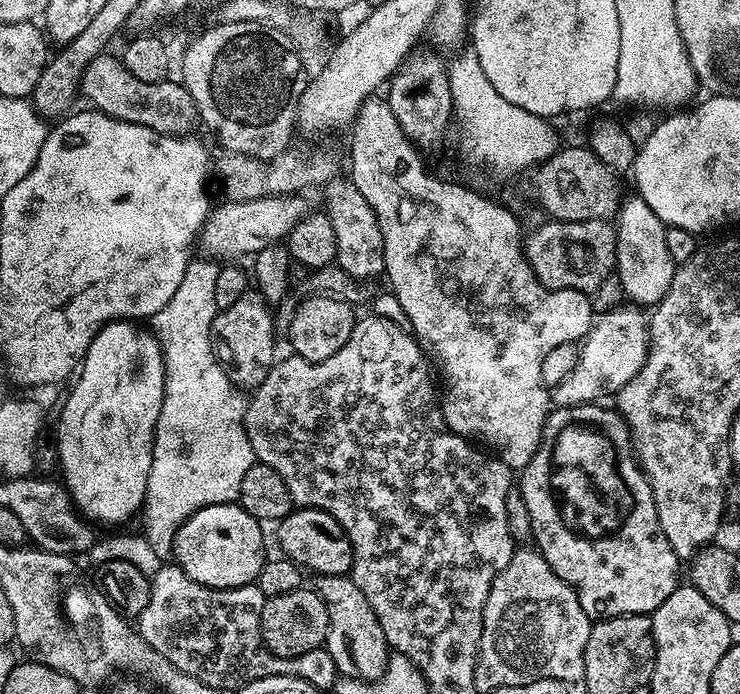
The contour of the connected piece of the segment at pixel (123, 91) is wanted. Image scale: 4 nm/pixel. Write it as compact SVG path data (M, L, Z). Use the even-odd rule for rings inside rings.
M105 54L89 62L80 79L79 95L85 96L97 112L105 112L110 118L122 122L141 124L155 132L188 134L198 124L196 103L194 98L190 98L183 83L172 78L162 82L142 82L142 78L134 78L134 74L126 70L119 55Z

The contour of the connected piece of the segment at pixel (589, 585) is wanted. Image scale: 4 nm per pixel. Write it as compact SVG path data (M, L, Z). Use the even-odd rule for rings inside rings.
M593 402L549 411L548 418L544 421L544 438L540 441L540 449L534 454L528 467L523 469L521 476L524 477L521 480L519 477L518 480L518 487L525 496L526 507L533 522L535 547L540 555L546 558L554 574L558 574L558 578L562 578L576 591L582 610L586 610L586 614L593 621L630 614L649 615L654 610L658 610L658 606L662 606L662 602L666 602L666 598L670 598L672 591L678 587L676 580L678 557L670 542L666 542L666 534L662 534L652 484L645 474L638 474L640 468L638 462L624 462L626 482L630 484L636 502L640 502L634 516L628 520L624 534L618 534L616 538L602 538L606 540L602 544L596 544L594 542L596 538L590 538L590 542L582 542L570 532L566 532L556 516L552 504L558 504L558 498L556 498L554 482L548 482L548 454L550 454L552 438L558 432L558 428L578 418L596 418L592 422L592 426L596 426L600 418L600 432L608 430L610 434L616 434L618 442L632 440L628 423L624 421L619 411L612 406L609 408L600 406L599 403Z

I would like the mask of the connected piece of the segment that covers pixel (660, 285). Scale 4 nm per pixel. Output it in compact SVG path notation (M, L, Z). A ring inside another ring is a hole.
M639 194L625 199L620 211L614 217L616 230L616 267L625 297L636 306L655 306L670 290L670 282L674 278L676 265L670 258L670 249L666 247L666 226L646 206Z

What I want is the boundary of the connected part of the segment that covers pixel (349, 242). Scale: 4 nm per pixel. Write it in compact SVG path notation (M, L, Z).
M348 178L328 181L323 192L325 204L323 207L328 213L330 222L334 222L334 238L338 238L335 263L356 280L368 282L373 279L371 276L379 277L384 271L382 230L378 226L378 218L370 206L370 202L366 202L366 198L362 198L358 186L354 186L351 179Z

